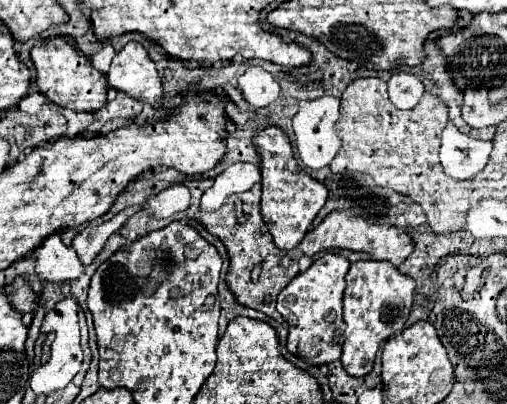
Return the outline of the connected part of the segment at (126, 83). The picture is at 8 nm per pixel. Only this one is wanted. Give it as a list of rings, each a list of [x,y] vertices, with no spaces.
[[[130,40],[112,60],[108,70],[108,84],[118,92],[124,92],[140,102],[152,106],[162,98],[160,78],[154,62],[150,60],[144,46],[136,40]]]

